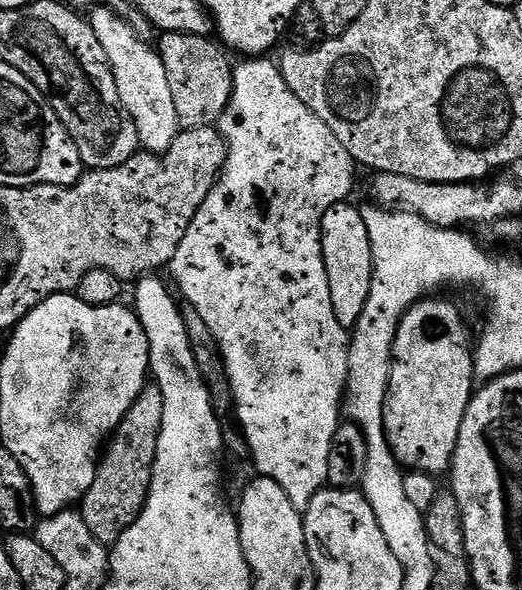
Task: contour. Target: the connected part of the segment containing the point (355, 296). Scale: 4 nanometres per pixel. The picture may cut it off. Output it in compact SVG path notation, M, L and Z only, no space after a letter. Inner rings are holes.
M346 201L327 209L320 225L320 247L323 249L324 268L330 286L331 305L335 319L347 329L352 329L362 316L370 296L373 280L373 254L370 233L360 208Z

